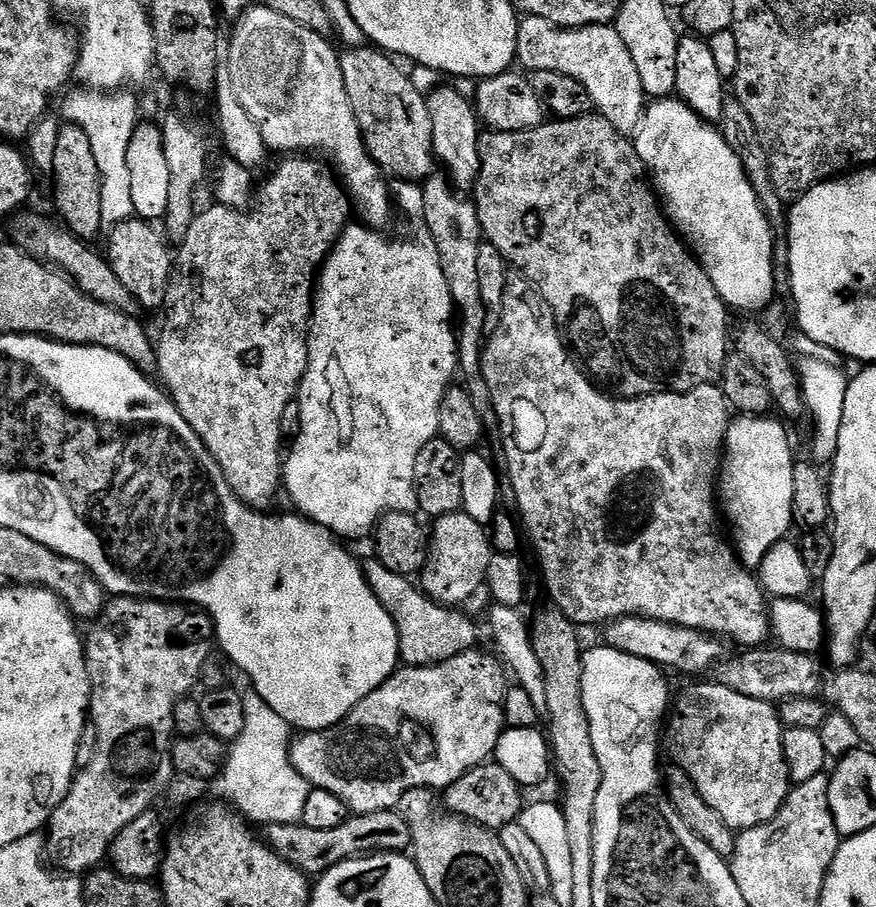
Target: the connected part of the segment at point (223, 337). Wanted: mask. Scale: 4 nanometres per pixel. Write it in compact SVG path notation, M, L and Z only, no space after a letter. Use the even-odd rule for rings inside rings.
M292 154L284 160L276 169L272 172L272 177L265 182L264 185L259 185L258 191L254 196L254 203L247 210L241 210L239 208L228 208L225 204L216 204L208 208L205 212L202 210L197 211L193 218L193 224L190 226L184 240L179 241L178 251L174 256L174 267L172 270L172 285L168 291L168 302L166 305L166 313L168 312L168 317L164 320L164 337L158 340L158 347L156 348L156 359L158 373L160 372L159 379L162 381L163 387L166 389L167 395L172 397L172 403L175 404L178 411L182 414L182 418L186 418L186 422L190 422L190 426L198 434L198 438L202 438L202 442L210 450L210 454L215 460L220 464L220 469L224 475L225 480L228 481L228 485L234 490L236 497L244 504L250 505L251 508L257 510L267 509L268 503L276 496L276 491L281 491L282 488L282 448L280 452L280 444L282 445L282 437L280 435L280 427L282 426L282 416L283 411L286 410L286 406L292 400L297 399L298 393L300 391L300 383L304 381L304 375L308 369L308 341L310 339L310 329L312 326L312 305L314 303L314 285L318 280L318 273L323 268L328 255L332 253L332 246L340 239L340 235L344 233L345 228L348 227L350 223L350 217L353 215L354 209L350 203L349 197L346 195L345 189L342 187L341 181L338 179L337 173L333 171L331 167L323 159L320 158L305 158L300 154Z

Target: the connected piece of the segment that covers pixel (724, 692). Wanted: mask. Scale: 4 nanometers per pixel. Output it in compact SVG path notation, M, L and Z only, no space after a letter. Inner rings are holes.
M715 682L696 684L693 688L686 689L677 700L675 697L674 707L666 720L666 752L667 755L668 752L672 755L671 763L675 767L686 770L686 774L690 774L698 794L702 794L702 798L706 798L706 806L714 806L714 810L718 810L718 814L722 814L722 818L733 830L743 830L770 822L770 818L774 818L786 802L790 791L790 781L788 779L788 767L786 766L786 754L784 753L784 729L784 725L780 722L779 711L769 701L746 698L746 694L738 694L738 690L730 690L726 686Z

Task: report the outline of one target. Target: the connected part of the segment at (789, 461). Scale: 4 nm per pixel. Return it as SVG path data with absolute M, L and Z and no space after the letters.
M740 414L729 423L718 477L718 500L727 523L728 520L732 523L730 536L734 541L734 551L740 563L749 570L759 569L762 558L766 558L772 547L794 528L792 507L796 465L792 444L788 441L787 430L783 428L785 425L770 417L768 414Z

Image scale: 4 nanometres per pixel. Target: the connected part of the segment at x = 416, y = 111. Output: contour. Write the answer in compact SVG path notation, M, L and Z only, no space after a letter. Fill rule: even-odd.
M375 47L352 48L340 57L342 76L346 82L346 94L354 106L354 114L364 134L364 145L368 147L372 159L385 173L393 172L404 182L423 182L432 175L438 160L432 150L432 111L428 108L425 93L416 89L416 84L399 68L397 61L389 53Z

